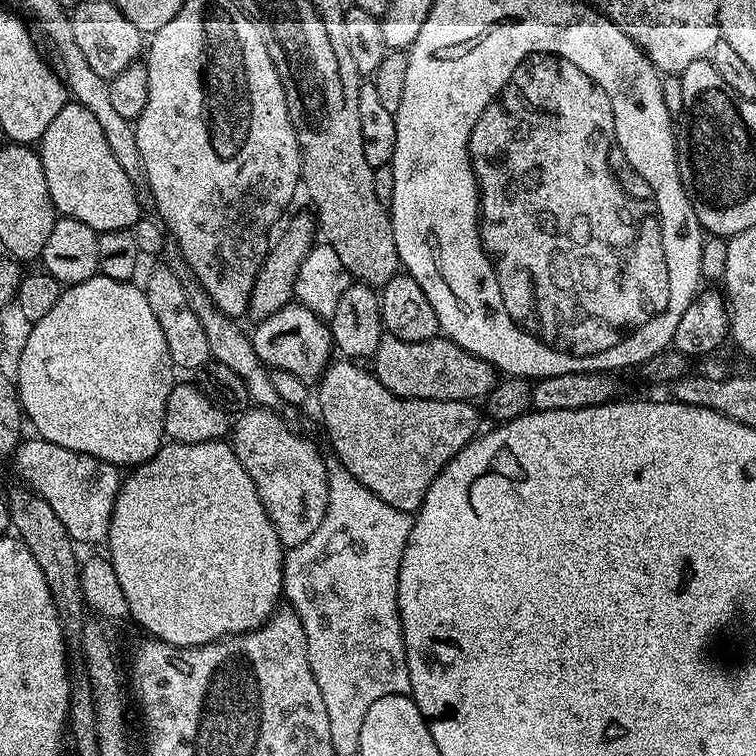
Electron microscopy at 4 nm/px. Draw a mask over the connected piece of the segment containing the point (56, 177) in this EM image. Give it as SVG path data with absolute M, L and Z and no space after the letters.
M75 102L65 104L54 122L46 126L42 138L38 141L38 151L42 170L46 174L46 186L50 190L50 198L54 202L60 216L69 216L78 222L86 222L97 234L123 228L135 229L142 219L142 209L136 197L136 188L126 178L126 170L118 166L118 158L114 158L110 145L106 143L106 134L102 134L102 126L98 126L98 118L86 110L86 106Z

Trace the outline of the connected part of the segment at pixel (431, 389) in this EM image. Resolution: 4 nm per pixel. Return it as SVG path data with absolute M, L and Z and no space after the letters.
M385 334L378 342L374 374L382 386L408 400L471 400L487 397L498 373L490 362L462 350L454 341L437 338L426 342L402 342Z

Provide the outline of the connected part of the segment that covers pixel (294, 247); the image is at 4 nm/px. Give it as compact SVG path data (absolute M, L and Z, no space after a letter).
M311 211L298 213L288 225L286 224L283 225L284 233L280 237L277 235L269 247L266 258L258 270L258 278L254 278L254 290L250 290L250 302L246 313L247 319L252 319L252 322L270 318L270 314L278 314L278 310L293 303L298 270L302 270L306 254L310 254L310 250L318 243L318 221Z

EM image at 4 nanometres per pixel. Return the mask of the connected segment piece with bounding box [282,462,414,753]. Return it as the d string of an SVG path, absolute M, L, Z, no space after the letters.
M339 462L331 465L328 473L328 505L326 514L322 514L322 522L318 522L318 530L306 538L298 546L287 549L284 554L284 591L283 599L298 614L302 622L302 630L306 630L306 650L310 670L314 674L314 682L318 682L318 690L322 690L322 702L326 702L326 718L332 722L333 739L336 748L342 753L360 751L360 735L362 734L362 718L366 718L366 710L378 702L378 698L386 698L386 694L409 695L412 691L410 686L410 670L406 662L406 646L402 634L402 622L400 621L400 607L398 606L398 570L402 566L402 554L406 550L406 542L410 538L412 529L413 513L394 510L394 506L386 506L378 494L366 490L362 482L358 482Z

